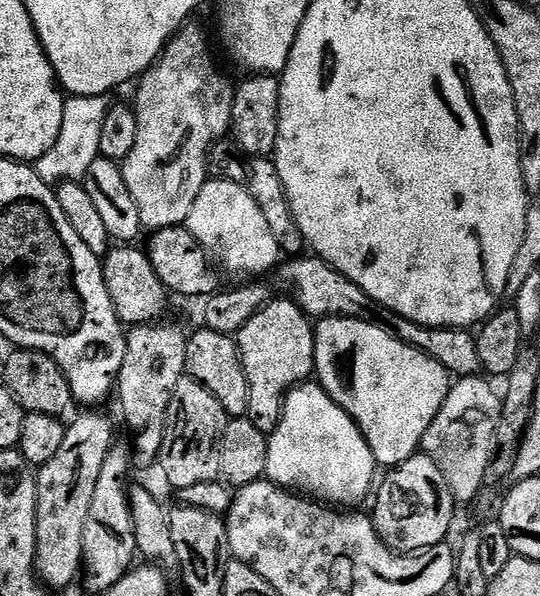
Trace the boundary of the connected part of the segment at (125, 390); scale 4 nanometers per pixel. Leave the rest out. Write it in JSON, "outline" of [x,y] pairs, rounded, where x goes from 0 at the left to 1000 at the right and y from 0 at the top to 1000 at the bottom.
{"outline":[[[291,539],[252,545],[233,562],[233,606],[226,606],[226,619],[215,634],[213,668],[222,668],[222,690],[230,695],[230,710],[244,728],[241,755],[254,785],[274,784],[291,775],[300,753],[300,733],[307,733],[307,693],[315,686],[315,666],[322,659],[322,646],[344,629],[344,555],[324,549],[313,539]]]}

